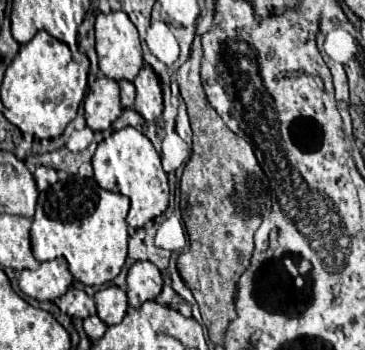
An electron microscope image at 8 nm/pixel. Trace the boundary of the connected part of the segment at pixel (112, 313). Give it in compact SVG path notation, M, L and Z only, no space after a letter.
M105 287L95 293L97 315L105 325L117 325L127 313L127 295L121 287Z

